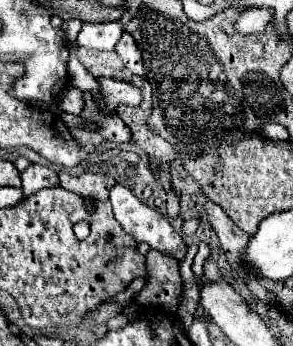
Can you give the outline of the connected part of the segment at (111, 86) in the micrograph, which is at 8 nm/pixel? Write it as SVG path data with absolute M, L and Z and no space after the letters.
M100 79L102 83L102 93L104 93L104 101L108 103L108 109L114 111L116 103L126 103L126 105L140 105L142 101L142 91L132 85L130 81L118 81L118 79Z

